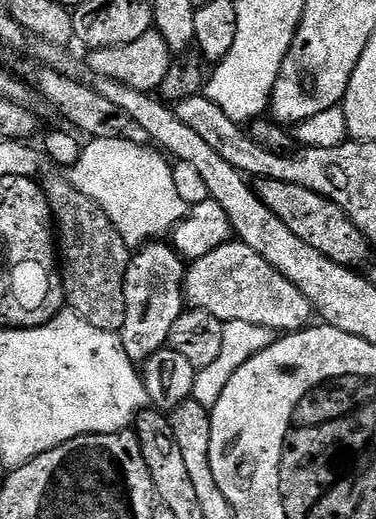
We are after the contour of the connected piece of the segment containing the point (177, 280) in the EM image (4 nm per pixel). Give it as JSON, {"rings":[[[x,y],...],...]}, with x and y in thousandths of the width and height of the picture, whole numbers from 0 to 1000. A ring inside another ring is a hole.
{"rings":[[[418,461],[404,468],[388,468],[346,493],[338,530],[327,545],[327,576],[332,578],[332,613],[316,644],[338,684],[356,699],[380,699],[402,684],[441,671],[455,645],[455,630],[465,630],[465,615],[492,601],[497,582],[492,576],[492,520],[495,497],[484,495],[457,470]]]}

